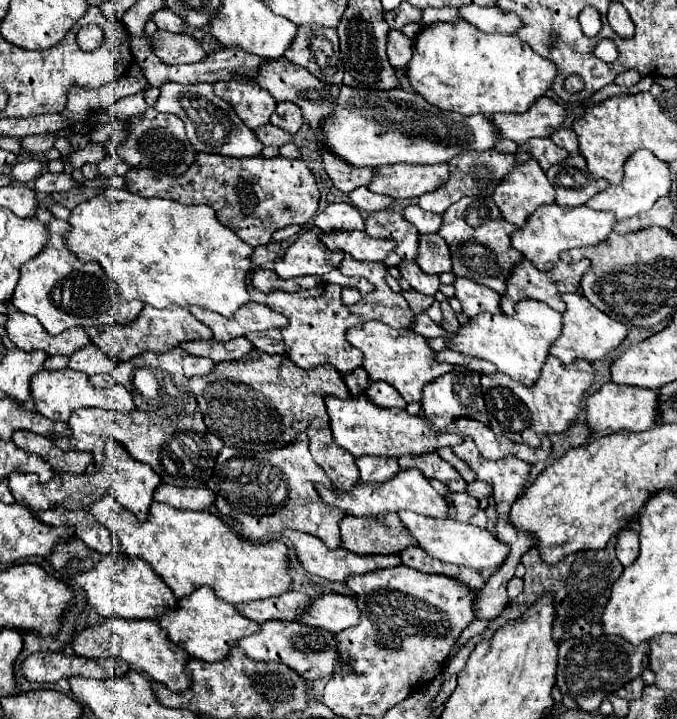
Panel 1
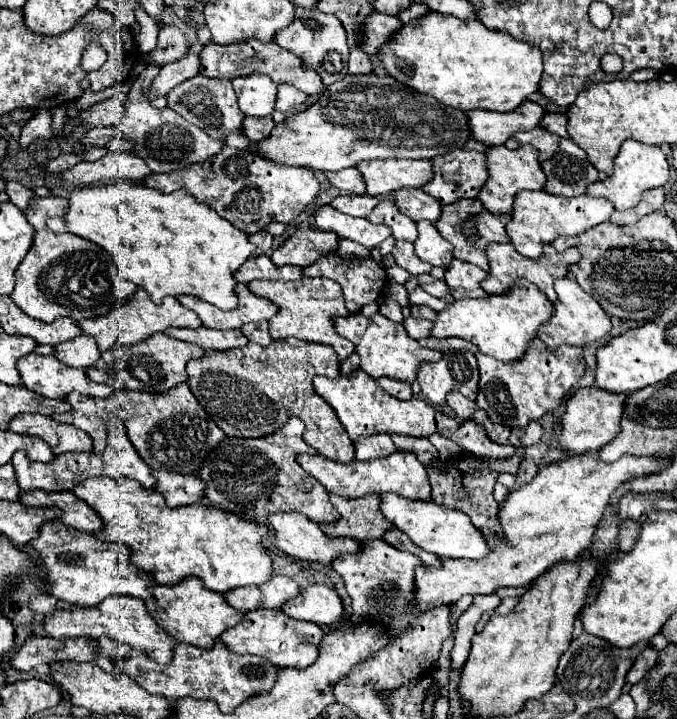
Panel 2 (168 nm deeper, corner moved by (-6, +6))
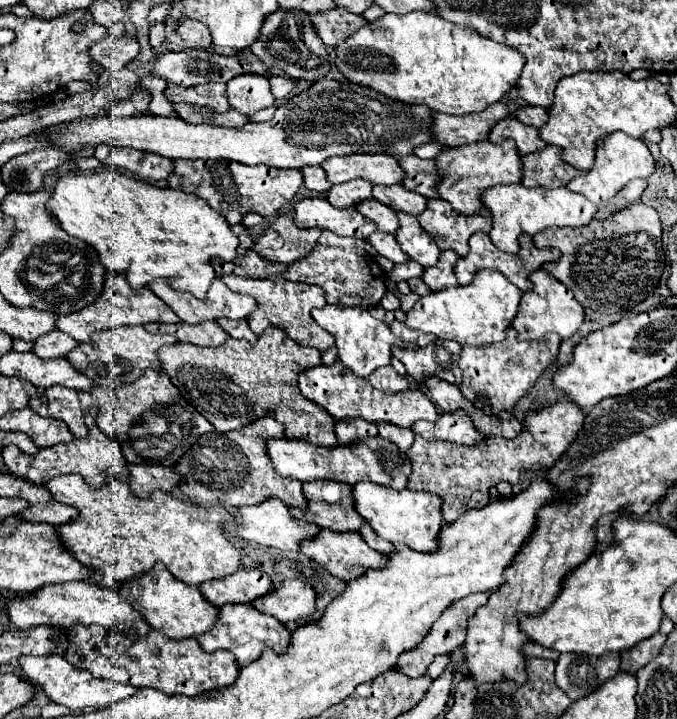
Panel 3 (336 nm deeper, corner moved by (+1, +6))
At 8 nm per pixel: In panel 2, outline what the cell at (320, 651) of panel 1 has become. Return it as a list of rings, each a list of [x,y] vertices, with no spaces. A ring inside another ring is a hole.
[[[254,609],[244,615],[244,621],[222,633],[222,641],[230,651],[240,655],[260,655],[276,663],[278,667],[308,667],[318,659],[318,647],[324,631],[316,623],[296,621],[284,615],[280,609]]]

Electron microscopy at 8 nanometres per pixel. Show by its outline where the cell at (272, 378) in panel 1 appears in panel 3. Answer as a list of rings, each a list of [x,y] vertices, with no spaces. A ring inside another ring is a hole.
[[[267,327],[257,339],[257,343],[247,343],[245,339],[227,339],[225,345],[219,347],[199,347],[189,343],[175,343],[161,347],[159,361],[163,363],[163,371],[171,377],[171,383],[179,389],[179,393],[209,421],[213,423],[215,431],[227,433],[233,429],[239,429],[243,425],[253,423],[255,419],[263,417],[265,413],[273,413],[279,423],[285,427],[285,437],[293,439],[305,439],[309,443],[335,447],[335,421],[323,407],[317,403],[311,403],[309,399],[303,399],[303,395],[297,389],[297,377],[303,369],[321,365],[321,353],[313,347],[297,345],[283,329],[279,327]]]

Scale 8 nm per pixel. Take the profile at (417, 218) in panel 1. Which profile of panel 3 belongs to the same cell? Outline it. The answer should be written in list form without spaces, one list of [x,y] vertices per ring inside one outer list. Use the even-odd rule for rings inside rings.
[[[403,185],[373,187],[373,197],[393,211],[407,211],[409,215],[419,215],[419,211],[423,211],[427,205],[427,199],[423,195],[411,193]]]

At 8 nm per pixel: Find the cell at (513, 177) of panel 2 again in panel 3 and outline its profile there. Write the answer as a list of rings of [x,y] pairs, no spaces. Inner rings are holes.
[[[505,139],[503,143],[495,145],[491,141],[483,143],[469,143],[463,147],[445,149],[435,157],[437,173],[441,177],[437,195],[451,203],[453,211],[473,215],[477,209],[483,207],[479,195],[485,187],[503,185],[503,183],[521,183],[521,159],[513,139]]]

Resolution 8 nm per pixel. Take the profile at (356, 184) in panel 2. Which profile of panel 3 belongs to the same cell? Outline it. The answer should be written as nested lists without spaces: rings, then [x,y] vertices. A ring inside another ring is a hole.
[[[303,167],[303,185],[311,191],[317,191],[317,193],[325,193],[331,189],[333,183],[327,181],[325,177],[325,171],[321,167]]]

